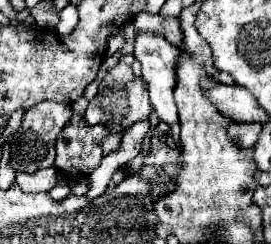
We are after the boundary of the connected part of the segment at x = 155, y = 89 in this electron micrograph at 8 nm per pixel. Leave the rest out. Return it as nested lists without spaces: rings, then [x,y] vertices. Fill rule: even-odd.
[[[138,32],[134,58],[142,64],[142,78],[148,82],[154,112],[158,114],[158,118],[162,122],[166,122],[170,126],[172,136],[176,138],[176,148],[178,148],[180,126],[178,126],[178,110],[176,110],[176,102],[174,102],[174,62],[178,62],[178,50],[162,36],[156,36],[152,32]]]

